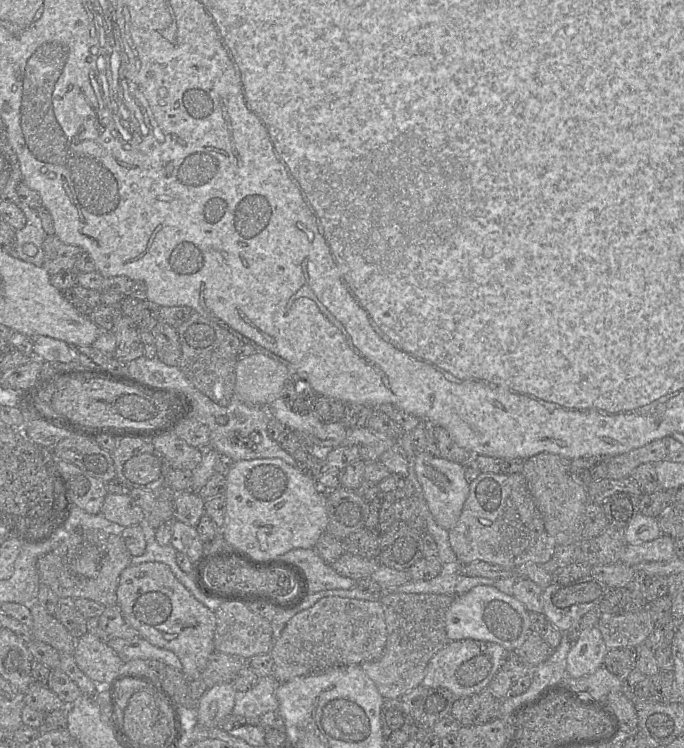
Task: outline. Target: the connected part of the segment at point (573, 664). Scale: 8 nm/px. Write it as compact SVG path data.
M597 627L581 631L579 639L567 654L566 675L581 678L593 674L602 667L607 652Z

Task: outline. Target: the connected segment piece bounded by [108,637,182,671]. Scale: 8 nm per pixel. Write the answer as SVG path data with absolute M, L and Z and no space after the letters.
M112 638L108 639L108 645L116 652L122 662L134 659L152 659L161 661L176 670L182 671L182 664L172 651L158 648L143 638Z

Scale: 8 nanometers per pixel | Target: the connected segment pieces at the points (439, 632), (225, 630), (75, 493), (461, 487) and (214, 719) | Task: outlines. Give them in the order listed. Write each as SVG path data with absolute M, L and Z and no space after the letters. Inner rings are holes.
M384 592L380 599L387 628L386 645L380 659L359 664L366 675L374 682L379 693L386 699L400 699L406 692L422 684L430 659L448 642L445 629L445 616L451 603L459 595L406 594Z
M221 602L215 610L216 629L214 650L216 652L237 656L248 661L256 655L269 654L273 646L271 621L252 612L240 602Z
M63 459L57 461L57 470L64 482L68 505L74 504L89 514L100 514L108 494L106 483Z
M417 451L415 472L434 520L442 528L451 530L456 525L469 495L470 482L465 477L463 465L440 456L431 455L426 451Z
M232 683L217 684L206 691L196 705L196 720L206 728L218 727L218 724L232 714L236 690Z

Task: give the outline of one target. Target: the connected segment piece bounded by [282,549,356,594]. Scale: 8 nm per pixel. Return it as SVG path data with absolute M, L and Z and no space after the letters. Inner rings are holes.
M294 549L282 555L282 558L303 569L308 579L310 594L323 590L346 590L356 586L356 581L338 574L314 549Z

